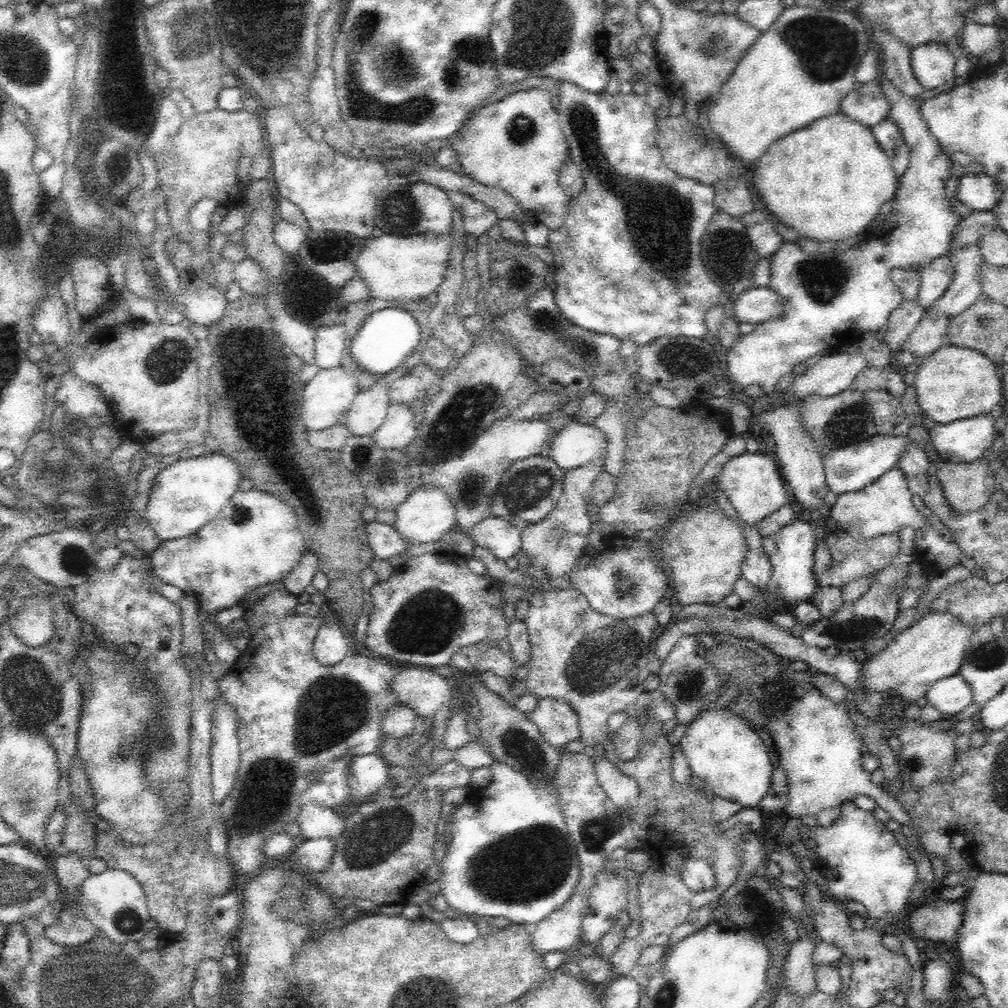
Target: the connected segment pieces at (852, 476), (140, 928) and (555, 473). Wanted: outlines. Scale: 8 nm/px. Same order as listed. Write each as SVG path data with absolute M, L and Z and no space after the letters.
M876 433L862 442L829 450L823 456L825 481L829 490L843 495L845 492L856 492L872 484L884 472L896 467L896 462L909 439L908 436L886 436Z
M108 867L103 872L88 874L82 883L76 903L84 918L92 921L103 935L114 942L140 941L149 933L148 921L151 916L147 898L140 881L129 872Z
M545 453L518 460L502 475L495 492L496 496L492 495L489 516L496 517L496 508L500 506L498 502L504 502L504 506L514 516L522 518L525 522L529 524L541 522L553 509L563 491L562 474L565 474L565 470L560 470L552 457Z

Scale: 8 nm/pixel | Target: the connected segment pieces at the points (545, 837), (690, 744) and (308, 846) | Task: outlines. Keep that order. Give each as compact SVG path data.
M498 760L492 763L490 784L473 789L476 790L474 796L458 804L443 824L450 830L451 845L439 863L442 871L438 878L440 893L446 897L448 910L486 919L503 916L512 925L533 926L558 910L576 892L581 879L577 847L568 832L555 785L534 785L526 773Z
M730 708L706 710L704 714L700 713L692 723L687 725L686 733L682 736L679 746L682 748L682 753L686 755L692 775L705 781L706 785L712 788L715 796L739 802L744 809L758 807L760 800L764 798L764 794L769 788L776 761L772 754L768 754L764 750L762 740L748 726L748 722L744 718L736 716Z
M320 838L302 842L299 848L294 849L293 857L297 868L306 873L317 875L327 870L336 854L336 840Z

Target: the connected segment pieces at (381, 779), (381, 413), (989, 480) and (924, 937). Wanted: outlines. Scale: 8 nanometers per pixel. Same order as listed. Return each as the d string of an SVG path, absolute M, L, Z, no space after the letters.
M382 755L355 756L348 768L348 801L356 804L376 797L378 789L389 784L389 769Z
M374 384L374 386L368 387L367 389L362 388L350 403L342 422L346 425L348 432L354 436L368 436L374 434L374 432L378 430L378 427L384 422L390 405L388 386L384 386L384 384Z
M984 456L967 463L953 463L941 459L935 462L934 466L937 468L936 477L942 485L948 504L958 512L968 514L982 508L994 493L1000 492L1001 486L998 486L995 480L996 471L990 467L989 460Z
M965 895L960 899L938 899L912 911L908 930L920 943L953 942L964 918Z

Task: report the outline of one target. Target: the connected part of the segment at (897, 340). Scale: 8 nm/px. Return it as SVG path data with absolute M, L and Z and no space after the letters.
M904 300L888 319L887 326L882 332L886 344L896 353L902 349L910 334L920 322L920 319L927 314L927 310L914 300Z

